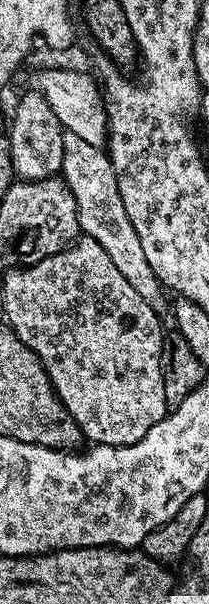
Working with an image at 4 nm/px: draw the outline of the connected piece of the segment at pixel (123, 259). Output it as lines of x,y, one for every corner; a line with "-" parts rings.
64,133
64,164
60,175
67,188
76,200
78,213
78,229
85,237
96,240
108,256
112,256
112,264
144,300
151,304
164,294
156,272
152,272
152,264
144,257
144,248
140,248
140,236
136,236
136,228
132,228
132,220
124,212
124,200
120,200
120,184
116,184
116,172
112,168
109,153
103,147
88,144
88,140
80,140
80,136

